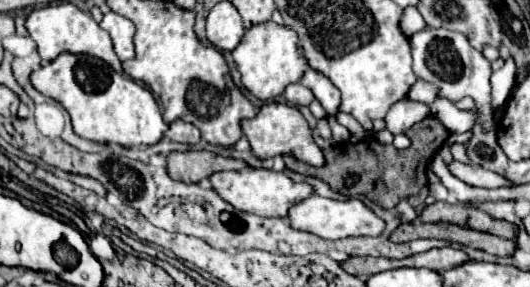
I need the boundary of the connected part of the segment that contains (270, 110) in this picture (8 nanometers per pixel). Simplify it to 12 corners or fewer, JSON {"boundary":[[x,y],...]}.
{"boundary":[[267,102],[243,134],[261,160],[325,164],[295,106]]}

